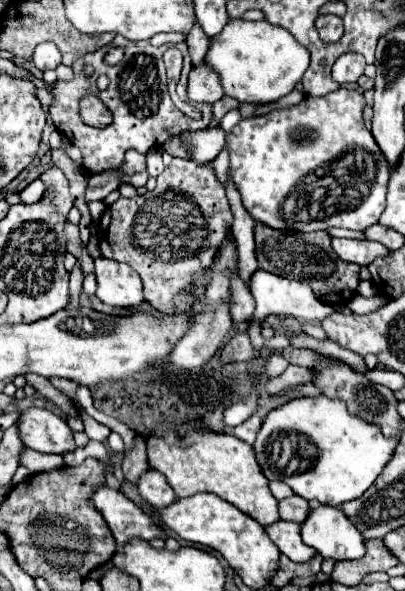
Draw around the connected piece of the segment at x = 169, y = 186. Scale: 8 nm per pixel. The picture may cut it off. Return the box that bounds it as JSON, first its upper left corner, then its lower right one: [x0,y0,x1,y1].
[99,158,233,314]

